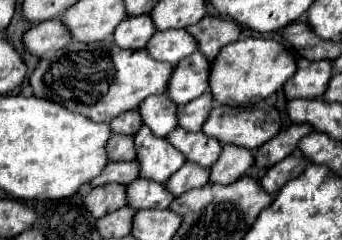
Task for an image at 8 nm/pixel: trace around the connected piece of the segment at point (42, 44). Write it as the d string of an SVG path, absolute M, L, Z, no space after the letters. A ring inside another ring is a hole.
M53 18L31 26L31 30L23 36L23 42L31 54L45 56L49 52L65 48L71 42L71 34L59 18Z

